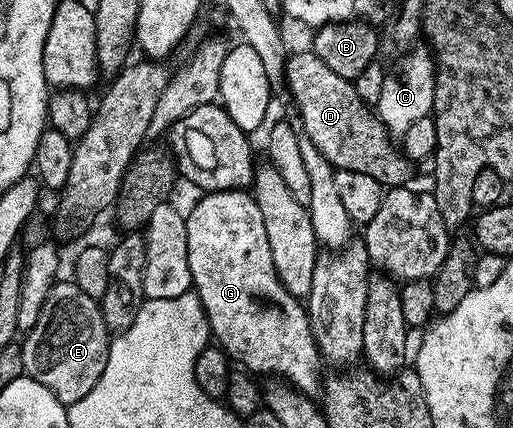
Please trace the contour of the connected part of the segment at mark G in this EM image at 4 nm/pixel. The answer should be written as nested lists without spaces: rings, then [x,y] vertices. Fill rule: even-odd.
[[[246,189],[242,190],[212,190],[202,195],[203,199],[192,208],[191,214],[186,215],[187,220],[187,255],[189,256],[189,272],[191,285],[196,296],[201,300],[203,310],[207,313],[207,323],[211,326],[214,341],[222,346],[224,352],[232,363],[238,364],[242,369],[252,375],[280,374],[280,379],[286,380],[298,393],[304,396],[318,395],[321,390],[321,377],[318,370],[321,367],[321,355],[315,347],[315,337],[311,331],[311,319],[308,318],[304,303],[294,298],[279,282],[277,272],[273,268],[273,252],[269,252],[269,236],[265,236],[265,220],[261,216],[261,208],[257,208],[254,197]]]

